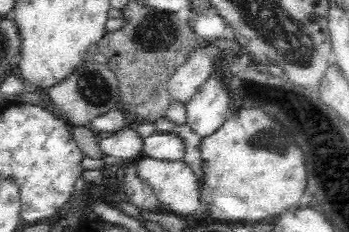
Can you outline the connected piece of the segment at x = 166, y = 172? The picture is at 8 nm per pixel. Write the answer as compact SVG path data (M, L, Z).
M140 157L135 162L135 172L138 179L146 182L154 192L154 195L162 205L168 205L178 216L185 216L195 213L201 206L198 193L198 179L192 170L183 161L161 162L159 159Z

